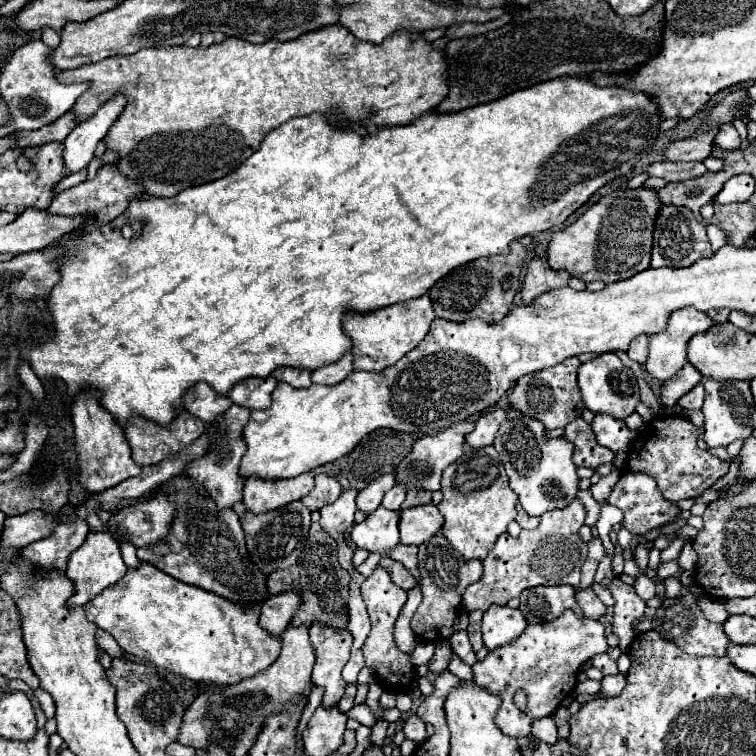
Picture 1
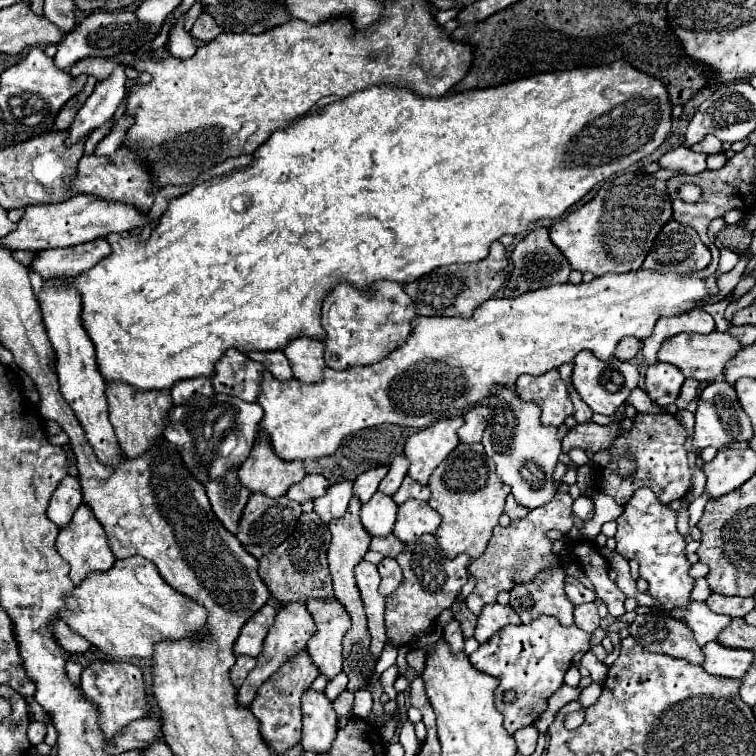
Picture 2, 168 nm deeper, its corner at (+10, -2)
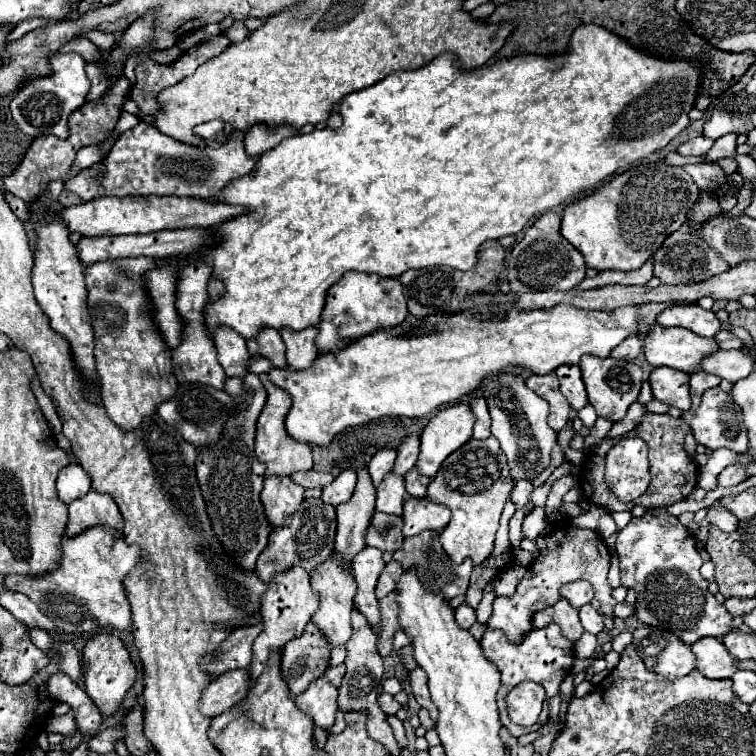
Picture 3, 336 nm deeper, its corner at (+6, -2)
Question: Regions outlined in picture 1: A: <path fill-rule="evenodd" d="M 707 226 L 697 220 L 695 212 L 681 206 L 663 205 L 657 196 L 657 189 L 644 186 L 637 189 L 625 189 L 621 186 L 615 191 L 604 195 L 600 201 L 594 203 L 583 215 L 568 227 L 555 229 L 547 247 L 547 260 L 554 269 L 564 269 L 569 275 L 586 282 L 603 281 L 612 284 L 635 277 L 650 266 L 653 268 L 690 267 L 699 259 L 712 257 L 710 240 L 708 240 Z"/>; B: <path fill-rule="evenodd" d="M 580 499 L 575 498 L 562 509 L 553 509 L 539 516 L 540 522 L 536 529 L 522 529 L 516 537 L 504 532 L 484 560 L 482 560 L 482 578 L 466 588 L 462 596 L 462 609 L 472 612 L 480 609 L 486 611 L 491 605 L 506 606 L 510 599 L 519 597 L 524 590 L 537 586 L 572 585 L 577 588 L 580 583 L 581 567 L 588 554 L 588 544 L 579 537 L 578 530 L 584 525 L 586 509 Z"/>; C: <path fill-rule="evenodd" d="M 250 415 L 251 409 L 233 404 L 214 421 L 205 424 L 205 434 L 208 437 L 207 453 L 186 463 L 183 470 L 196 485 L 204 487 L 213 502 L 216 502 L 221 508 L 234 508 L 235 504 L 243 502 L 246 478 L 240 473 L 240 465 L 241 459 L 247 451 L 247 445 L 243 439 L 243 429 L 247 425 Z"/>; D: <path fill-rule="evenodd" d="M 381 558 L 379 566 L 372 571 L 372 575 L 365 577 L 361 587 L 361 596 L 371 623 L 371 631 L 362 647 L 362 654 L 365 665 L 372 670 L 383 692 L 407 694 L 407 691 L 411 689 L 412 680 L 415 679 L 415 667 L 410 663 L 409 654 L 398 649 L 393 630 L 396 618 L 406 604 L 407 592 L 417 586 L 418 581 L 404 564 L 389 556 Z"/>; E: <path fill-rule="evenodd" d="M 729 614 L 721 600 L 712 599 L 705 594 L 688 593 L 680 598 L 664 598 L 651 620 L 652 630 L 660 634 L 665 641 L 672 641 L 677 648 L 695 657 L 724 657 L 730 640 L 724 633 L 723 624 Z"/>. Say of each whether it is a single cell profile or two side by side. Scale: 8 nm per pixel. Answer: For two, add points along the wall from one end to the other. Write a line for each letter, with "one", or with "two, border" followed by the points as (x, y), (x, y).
A: two, border (663, 205), (655, 219), (650, 251), (651, 265)
B: one
C: one
D: two, border (379, 566), (387, 572), (395, 584), (406, 592)
E: two, border (699, 596), (696, 599), (699, 610), (708, 620), (722, 624)

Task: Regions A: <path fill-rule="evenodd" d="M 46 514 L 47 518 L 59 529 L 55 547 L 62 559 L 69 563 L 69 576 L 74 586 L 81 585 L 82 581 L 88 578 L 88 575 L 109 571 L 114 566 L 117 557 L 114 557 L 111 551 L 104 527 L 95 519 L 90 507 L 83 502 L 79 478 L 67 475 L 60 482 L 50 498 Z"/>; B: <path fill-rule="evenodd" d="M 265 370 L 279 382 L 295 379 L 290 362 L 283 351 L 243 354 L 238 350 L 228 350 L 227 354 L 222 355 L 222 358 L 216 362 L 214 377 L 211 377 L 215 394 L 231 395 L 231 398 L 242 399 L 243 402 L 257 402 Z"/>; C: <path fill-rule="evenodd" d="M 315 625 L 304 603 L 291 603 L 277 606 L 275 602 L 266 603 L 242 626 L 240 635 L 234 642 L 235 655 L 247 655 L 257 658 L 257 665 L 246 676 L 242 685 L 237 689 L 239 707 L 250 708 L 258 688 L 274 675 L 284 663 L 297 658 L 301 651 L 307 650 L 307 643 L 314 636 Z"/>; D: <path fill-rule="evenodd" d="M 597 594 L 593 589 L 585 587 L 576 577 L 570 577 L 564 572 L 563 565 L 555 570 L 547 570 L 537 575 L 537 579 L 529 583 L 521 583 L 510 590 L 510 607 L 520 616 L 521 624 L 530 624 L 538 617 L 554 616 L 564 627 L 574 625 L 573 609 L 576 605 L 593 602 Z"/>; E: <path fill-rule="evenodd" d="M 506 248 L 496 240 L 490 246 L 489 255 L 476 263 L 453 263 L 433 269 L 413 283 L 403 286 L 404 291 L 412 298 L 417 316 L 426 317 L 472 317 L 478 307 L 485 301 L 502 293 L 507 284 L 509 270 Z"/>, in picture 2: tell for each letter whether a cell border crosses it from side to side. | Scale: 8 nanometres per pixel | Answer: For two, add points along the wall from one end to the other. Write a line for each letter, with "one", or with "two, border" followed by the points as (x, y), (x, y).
A: two, border (82, 501), (73, 512), (72, 520), (68, 526), (59, 530)
B: two, border (246, 355), (259, 362), (266, 369)
C: two, border (279, 606), (275, 619), (265, 635), (257, 658)
D: two, border (565, 574), (564, 592), (575, 605)
E: one

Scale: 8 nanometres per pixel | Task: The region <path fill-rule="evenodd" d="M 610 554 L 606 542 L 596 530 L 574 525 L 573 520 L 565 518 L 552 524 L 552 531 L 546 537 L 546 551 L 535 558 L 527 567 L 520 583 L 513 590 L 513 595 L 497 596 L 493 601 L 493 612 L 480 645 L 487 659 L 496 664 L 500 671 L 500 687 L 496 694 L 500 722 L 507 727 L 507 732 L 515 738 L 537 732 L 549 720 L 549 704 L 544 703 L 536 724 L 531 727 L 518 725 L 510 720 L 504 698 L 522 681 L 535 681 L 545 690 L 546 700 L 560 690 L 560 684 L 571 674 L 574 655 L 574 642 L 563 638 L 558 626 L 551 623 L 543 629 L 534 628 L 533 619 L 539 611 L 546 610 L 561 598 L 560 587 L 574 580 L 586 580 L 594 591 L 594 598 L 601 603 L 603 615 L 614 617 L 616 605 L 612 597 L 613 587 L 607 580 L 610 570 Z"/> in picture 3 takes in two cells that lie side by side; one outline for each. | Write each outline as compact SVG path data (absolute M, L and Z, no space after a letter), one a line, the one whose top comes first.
M567 516L556 521L552 524L552 531L546 537L546 551L527 567L516 590L513 590L513 595L494 598L493 612L487 628L499 629L511 643L523 643L526 634L534 630L535 614L558 603L561 598L560 587L574 580L589 582L594 591L594 598L601 603L601 613L615 618L613 610L617 602L612 597L613 587L610 587L607 580L607 573L610 570L610 554L605 540L596 530L574 525L573 520Z
M551 623L543 629L534 628L534 630L529 631L525 639L523 639L523 643L519 644L511 643L511 641L506 638L506 635L503 634L502 631L499 631L499 629L486 628L484 636L482 636L479 643L487 659L496 664L496 668L498 668L501 674L500 687L496 694L500 722L507 727L507 732L515 738L537 732L542 725L550 722L549 704L543 704L542 712L536 724L531 727L524 727L510 720L504 698L506 698L506 695L508 695L512 688L516 687L518 683L522 681L535 681L535 683L539 683L539 685L544 687L546 700L550 700L552 696L559 692L560 684L562 684L565 677L572 673L571 670L575 659L574 642L563 638L562 632L559 631L558 626Z

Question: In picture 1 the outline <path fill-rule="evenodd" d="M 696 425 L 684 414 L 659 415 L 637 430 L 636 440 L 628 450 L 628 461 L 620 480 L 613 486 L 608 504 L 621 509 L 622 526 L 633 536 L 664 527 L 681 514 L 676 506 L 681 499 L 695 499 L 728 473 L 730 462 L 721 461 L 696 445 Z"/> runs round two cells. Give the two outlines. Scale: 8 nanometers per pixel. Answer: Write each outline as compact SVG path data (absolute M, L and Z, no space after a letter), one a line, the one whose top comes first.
M684 414L659 415L637 430L636 440L628 450L628 461L622 473L644 473L656 481L668 501L695 499L728 473L730 462L721 461L696 445L699 433L696 425Z
M622 473L620 480L613 486L612 494L607 503L621 509L623 514L622 526L633 536L644 535L653 529L664 527L675 521L681 514L676 503L668 501L659 491L656 481L644 473Z

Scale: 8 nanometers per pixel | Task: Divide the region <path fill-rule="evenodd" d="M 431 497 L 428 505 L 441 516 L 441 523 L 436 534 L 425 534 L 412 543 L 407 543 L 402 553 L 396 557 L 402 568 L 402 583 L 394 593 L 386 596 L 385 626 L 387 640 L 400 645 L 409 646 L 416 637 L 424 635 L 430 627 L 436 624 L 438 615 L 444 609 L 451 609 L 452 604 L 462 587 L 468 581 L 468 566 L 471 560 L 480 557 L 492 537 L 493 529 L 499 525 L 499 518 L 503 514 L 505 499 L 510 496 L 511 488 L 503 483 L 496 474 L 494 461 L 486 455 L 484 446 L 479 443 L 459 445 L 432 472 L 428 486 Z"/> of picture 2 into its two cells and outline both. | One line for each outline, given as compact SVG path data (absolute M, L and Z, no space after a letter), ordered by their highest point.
M479 443L459 445L432 472L428 486L431 497L428 505L441 516L436 531L437 543L449 558L466 554L471 560L480 557L492 537L493 529L499 525L505 499L511 488L496 474L494 461L486 455L484 446Z
M425 534L412 543L407 543L402 553L396 557L402 568L402 583L394 593L386 596L385 626L387 640L409 646L416 637L424 635L436 624L438 615L444 609L451 609L462 587L468 581L468 566L471 557L466 554L449 558L437 543L435 534Z

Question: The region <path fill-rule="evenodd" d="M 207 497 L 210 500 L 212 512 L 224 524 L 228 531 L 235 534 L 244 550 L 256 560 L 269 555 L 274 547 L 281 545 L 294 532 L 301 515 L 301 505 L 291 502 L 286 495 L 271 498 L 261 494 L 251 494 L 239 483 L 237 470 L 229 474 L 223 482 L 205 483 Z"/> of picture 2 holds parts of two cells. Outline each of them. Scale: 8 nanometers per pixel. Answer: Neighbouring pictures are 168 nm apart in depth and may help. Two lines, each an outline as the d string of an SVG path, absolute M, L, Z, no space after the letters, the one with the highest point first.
M237 470L229 474L223 482L205 483L204 487L210 500L212 512L228 531L235 534L243 507L251 496L250 491L239 483Z
M251 494L237 523L236 539L247 553L250 553L256 560L261 560L264 555L269 555L274 547L281 545L294 532L301 513L303 513L301 505L291 502L286 495L271 498L266 495Z

